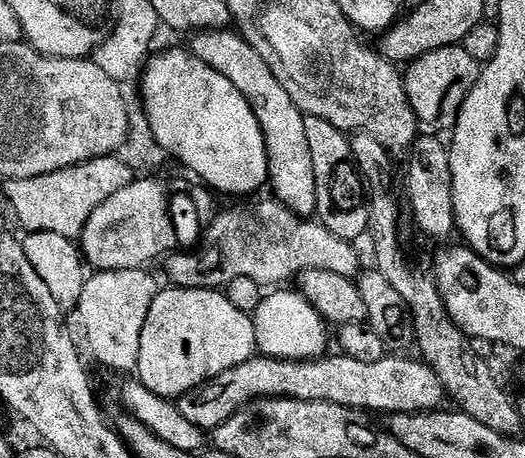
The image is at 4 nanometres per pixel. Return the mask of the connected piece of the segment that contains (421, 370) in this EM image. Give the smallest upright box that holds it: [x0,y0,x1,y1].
[178,355,446,431]

